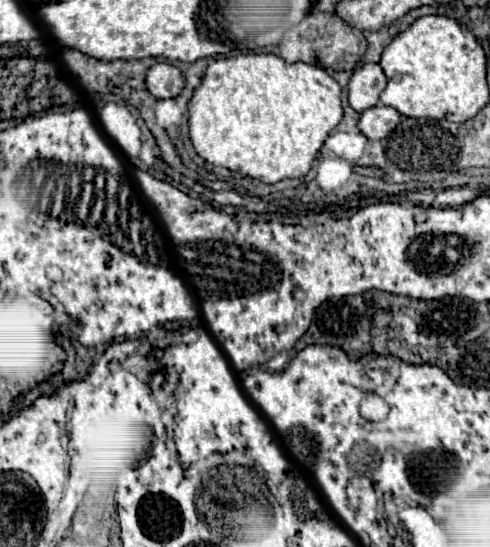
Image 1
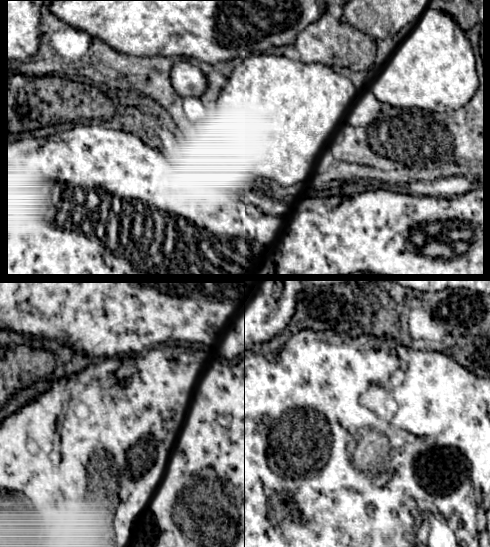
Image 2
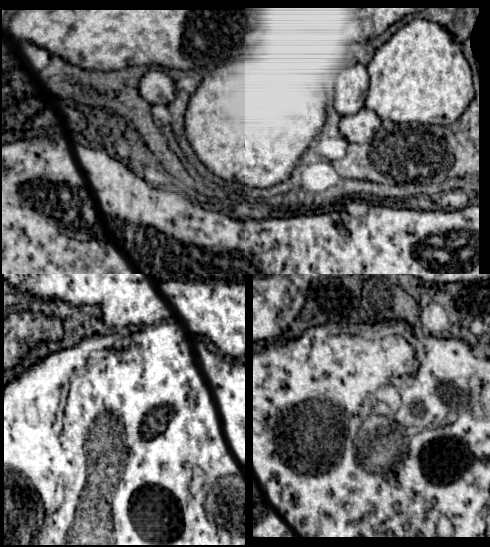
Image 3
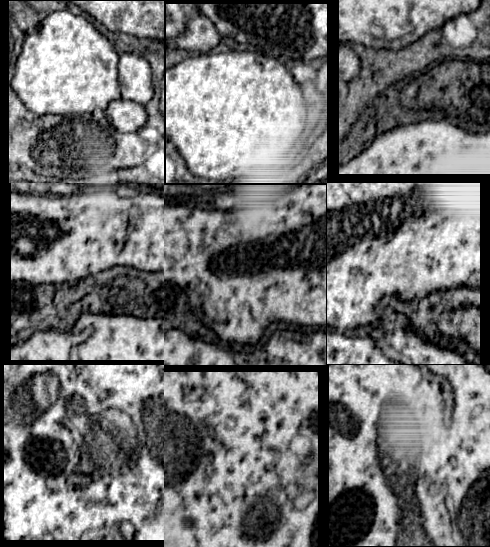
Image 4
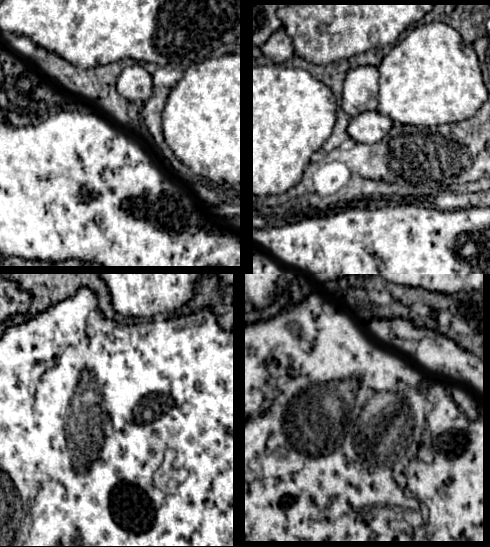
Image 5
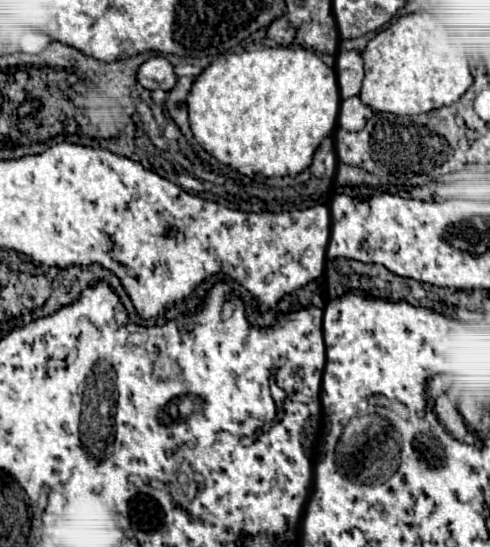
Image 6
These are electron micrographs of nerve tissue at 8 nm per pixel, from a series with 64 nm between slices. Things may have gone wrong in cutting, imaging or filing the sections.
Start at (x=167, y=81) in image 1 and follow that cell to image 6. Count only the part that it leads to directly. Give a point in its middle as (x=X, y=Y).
(x=157, y=74)

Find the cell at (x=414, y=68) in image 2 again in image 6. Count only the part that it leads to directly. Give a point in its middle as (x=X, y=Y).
(x=414, y=67)

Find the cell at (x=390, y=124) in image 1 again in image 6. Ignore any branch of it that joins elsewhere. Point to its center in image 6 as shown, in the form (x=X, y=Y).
(x=351, y=115)

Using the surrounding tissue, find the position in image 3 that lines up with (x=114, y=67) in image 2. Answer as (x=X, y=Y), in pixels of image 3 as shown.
(x=84, y=80)

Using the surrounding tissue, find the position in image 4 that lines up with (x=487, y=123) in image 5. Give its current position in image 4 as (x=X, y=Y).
(x=15, y=113)

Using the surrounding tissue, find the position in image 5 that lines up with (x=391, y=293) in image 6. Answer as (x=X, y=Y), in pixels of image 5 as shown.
(x=387, y=301)

